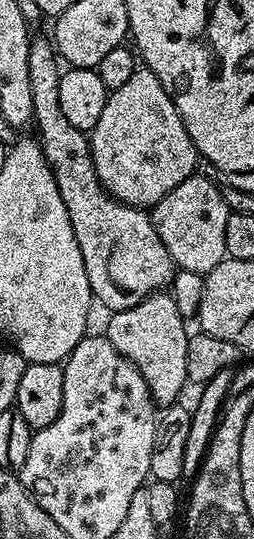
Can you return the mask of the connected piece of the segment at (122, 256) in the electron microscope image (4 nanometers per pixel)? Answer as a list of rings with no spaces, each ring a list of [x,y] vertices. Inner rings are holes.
[[[49,36],[37,37],[31,40],[28,47],[28,79],[32,79],[33,124],[38,125],[39,134],[37,133],[37,136],[40,138],[40,144],[50,168],[54,171],[56,187],[60,187],[60,199],[64,199],[64,207],[68,207],[72,235],[76,235],[80,255],[84,255],[84,271],[88,271],[88,283],[93,300],[97,304],[99,301],[106,311],[119,313],[136,307],[144,299],[165,290],[171,284],[176,272],[174,257],[168,255],[168,247],[164,247],[151,214],[147,210],[137,209],[135,205],[126,205],[122,201],[116,201],[102,188],[90,158],[90,143],[87,134],[83,130],[72,127],[72,123],[64,119],[64,111],[60,111],[60,68],[58,69],[60,58],[55,50],[54,42]]]

